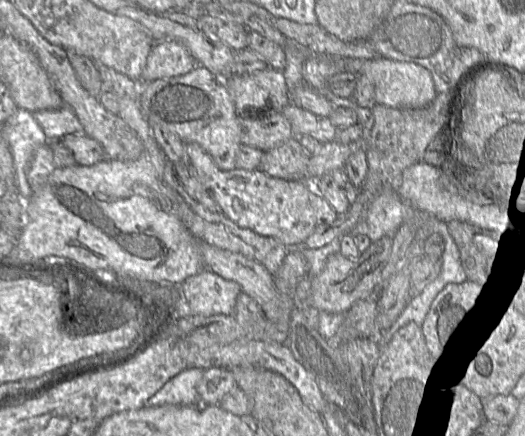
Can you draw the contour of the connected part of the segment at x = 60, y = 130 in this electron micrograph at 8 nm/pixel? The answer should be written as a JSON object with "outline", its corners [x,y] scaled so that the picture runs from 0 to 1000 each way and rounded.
{"outline":[[[128,241],[105,252],[59,257],[93,323],[110,323],[128,307],[160,307],[160,294]]]}

